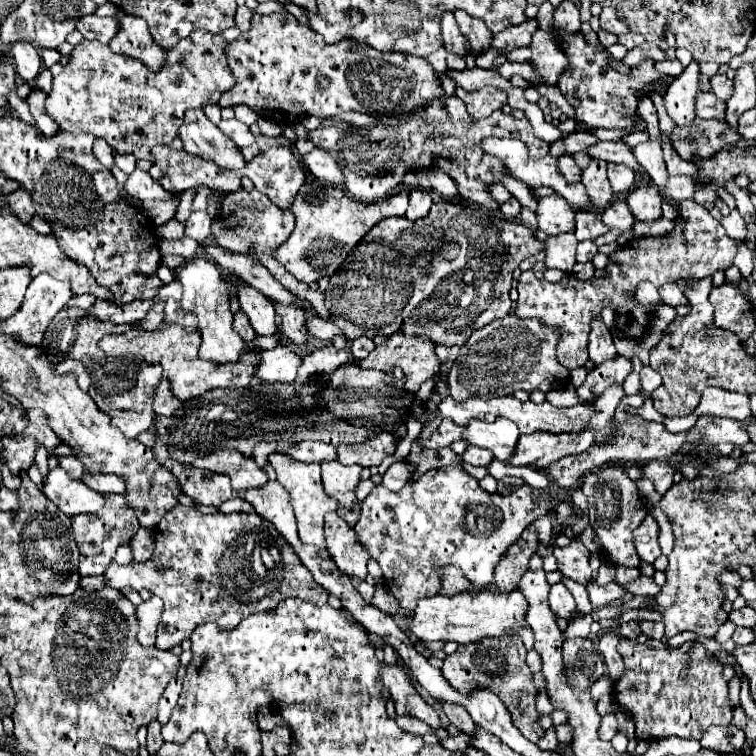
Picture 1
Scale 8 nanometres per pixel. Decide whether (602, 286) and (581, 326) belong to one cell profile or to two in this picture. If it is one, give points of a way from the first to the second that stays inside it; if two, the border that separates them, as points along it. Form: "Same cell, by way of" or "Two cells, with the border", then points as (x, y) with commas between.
Same cell, by way of (593, 305), (577, 308), (580, 326)

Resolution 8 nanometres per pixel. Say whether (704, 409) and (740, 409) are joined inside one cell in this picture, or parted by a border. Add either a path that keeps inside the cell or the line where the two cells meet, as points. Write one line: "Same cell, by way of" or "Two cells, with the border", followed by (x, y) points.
Same cell, by way of (739, 410)

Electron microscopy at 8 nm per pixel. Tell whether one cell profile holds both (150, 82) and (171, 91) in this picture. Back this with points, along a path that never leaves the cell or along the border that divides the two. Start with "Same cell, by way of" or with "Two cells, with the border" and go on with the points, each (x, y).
Same cell, by way of (167, 88)

